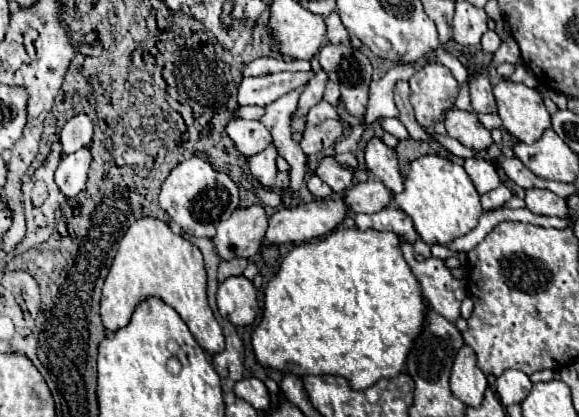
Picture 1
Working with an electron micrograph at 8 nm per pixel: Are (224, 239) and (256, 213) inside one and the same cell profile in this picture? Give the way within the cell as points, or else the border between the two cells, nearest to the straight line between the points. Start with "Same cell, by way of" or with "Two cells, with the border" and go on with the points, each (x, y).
Same cell, by way of (222, 230)

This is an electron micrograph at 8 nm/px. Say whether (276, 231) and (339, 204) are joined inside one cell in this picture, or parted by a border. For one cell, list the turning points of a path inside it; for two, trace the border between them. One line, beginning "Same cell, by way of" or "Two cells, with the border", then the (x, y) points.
Same cell, by way of (310, 217)

